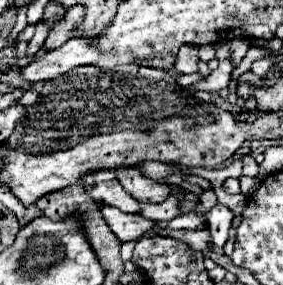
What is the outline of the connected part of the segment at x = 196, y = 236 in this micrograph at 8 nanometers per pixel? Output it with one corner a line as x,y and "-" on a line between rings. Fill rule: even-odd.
197,229
197,231
159,231
163,235
173,235
175,239
185,239
187,243
193,245
193,249
199,249
199,251
207,251
207,241
209,241
209,231
207,229

